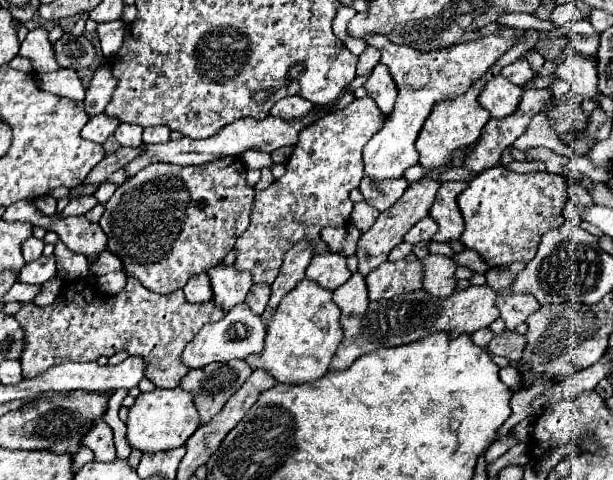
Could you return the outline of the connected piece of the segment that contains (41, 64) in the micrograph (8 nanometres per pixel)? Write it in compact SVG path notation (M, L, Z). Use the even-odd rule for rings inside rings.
M35 27L27 33L25 41L21 43L19 55L29 57L33 63L33 69L37 73L47 73L47 71L59 69L59 65L53 57L53 45L49 41L49 31L45 27Z

